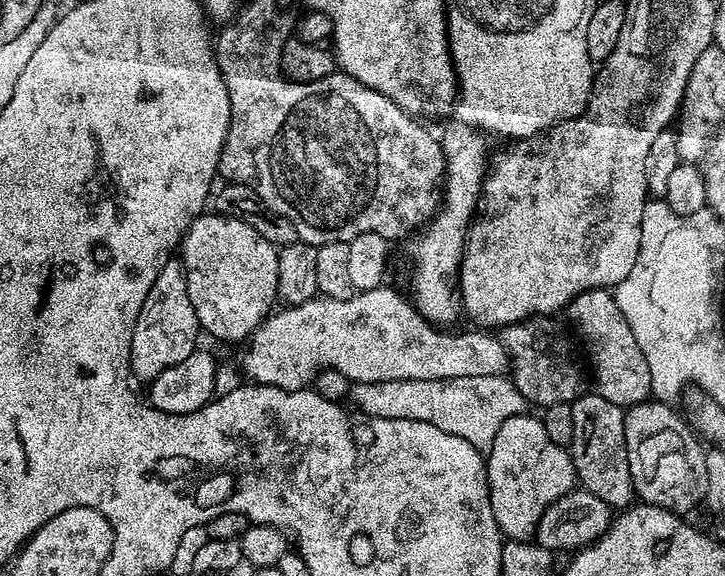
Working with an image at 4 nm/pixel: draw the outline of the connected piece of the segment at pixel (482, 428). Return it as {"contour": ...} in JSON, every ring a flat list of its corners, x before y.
{"contour":[[467,376,449,380,387,380,386,382,353,383,352,400,364,411,365,417,377,416,383,420,417,420,433,424,451,436,468,440,476,448,495,445,502,426,510,418,525,411,526,397,516,386,515,379,502,376]]}

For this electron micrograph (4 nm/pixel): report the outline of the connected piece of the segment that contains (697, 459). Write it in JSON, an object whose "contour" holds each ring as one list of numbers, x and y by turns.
{"contour":[[649,398,644,403,633,404,627,409,628,431,634,441,630,455,634,461,636,495,643,503,654,504,677,514,688,514,691,508,698,507,709,495,708,457,705,445,698,439,689,421,687,424,671,406,671,403,657,402]]}

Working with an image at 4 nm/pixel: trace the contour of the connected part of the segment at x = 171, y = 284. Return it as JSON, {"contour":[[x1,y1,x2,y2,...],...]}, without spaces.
{"contour":[[169,258,158,278,154,278,132,331,131,375,145,382,156,380,158,374,170,366,178,366,178,362,190,358,190,354,197,351,196,339,199,336,202,336,202,329,188,293,188,276,179,259]]}

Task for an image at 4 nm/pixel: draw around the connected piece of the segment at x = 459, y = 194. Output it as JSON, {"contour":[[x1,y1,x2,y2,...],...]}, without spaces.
{"contour":[[453,122,442,135,442,147,446,157,446,175,444,180,444,209,432,220,432,225,412,244,412,260,416,269,412,272,412,296,416,311,426,320,431,320,437,326,448,326,448,323,462,312,462,300,456,297,456,288,452,285,452,275,459,273,462,261,465,259,464,239,468,236,468,223,476,212,476,203,481,203,485,191,486,173,490,168,488,160,488,140,480,128,471,124]]}

